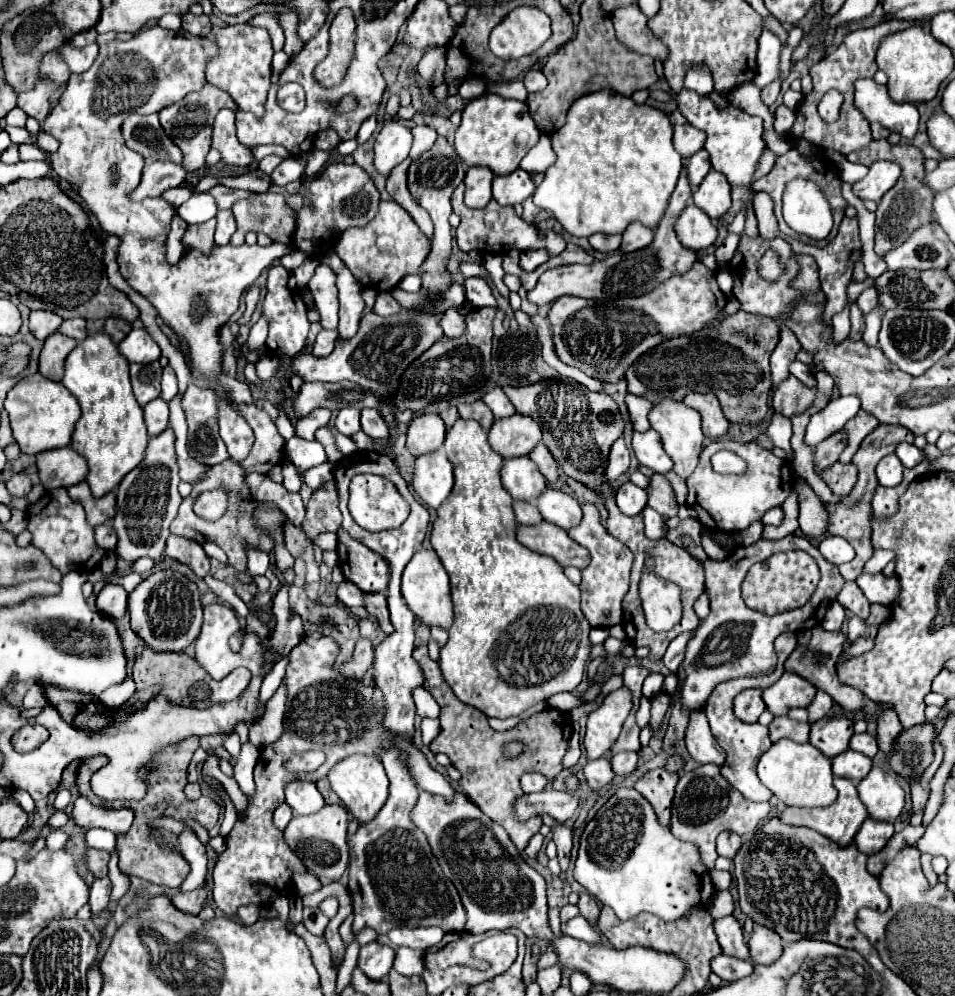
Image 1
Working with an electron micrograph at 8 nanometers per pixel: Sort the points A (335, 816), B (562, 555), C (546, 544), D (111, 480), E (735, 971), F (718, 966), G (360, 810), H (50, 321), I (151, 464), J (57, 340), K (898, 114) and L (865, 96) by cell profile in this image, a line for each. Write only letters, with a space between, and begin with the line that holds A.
A
B C
D
E F
G
H
I
J
K L

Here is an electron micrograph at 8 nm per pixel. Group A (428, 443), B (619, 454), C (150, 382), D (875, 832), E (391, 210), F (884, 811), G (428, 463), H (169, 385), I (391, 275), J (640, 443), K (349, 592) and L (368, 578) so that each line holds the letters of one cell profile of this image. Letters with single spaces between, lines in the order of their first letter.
A
B
C
D
E I
F
G
H
J
K
L

